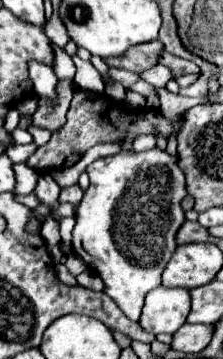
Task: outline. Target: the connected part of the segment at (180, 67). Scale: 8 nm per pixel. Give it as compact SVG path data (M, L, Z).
M161 52L161 58L157 60L159 64L167 66L171 72L173 72L173 78L179 78L183 74L191 74L191 72L199 72L197 64L191 62L191 60L183 60L183 58L177 58L169 52Z

